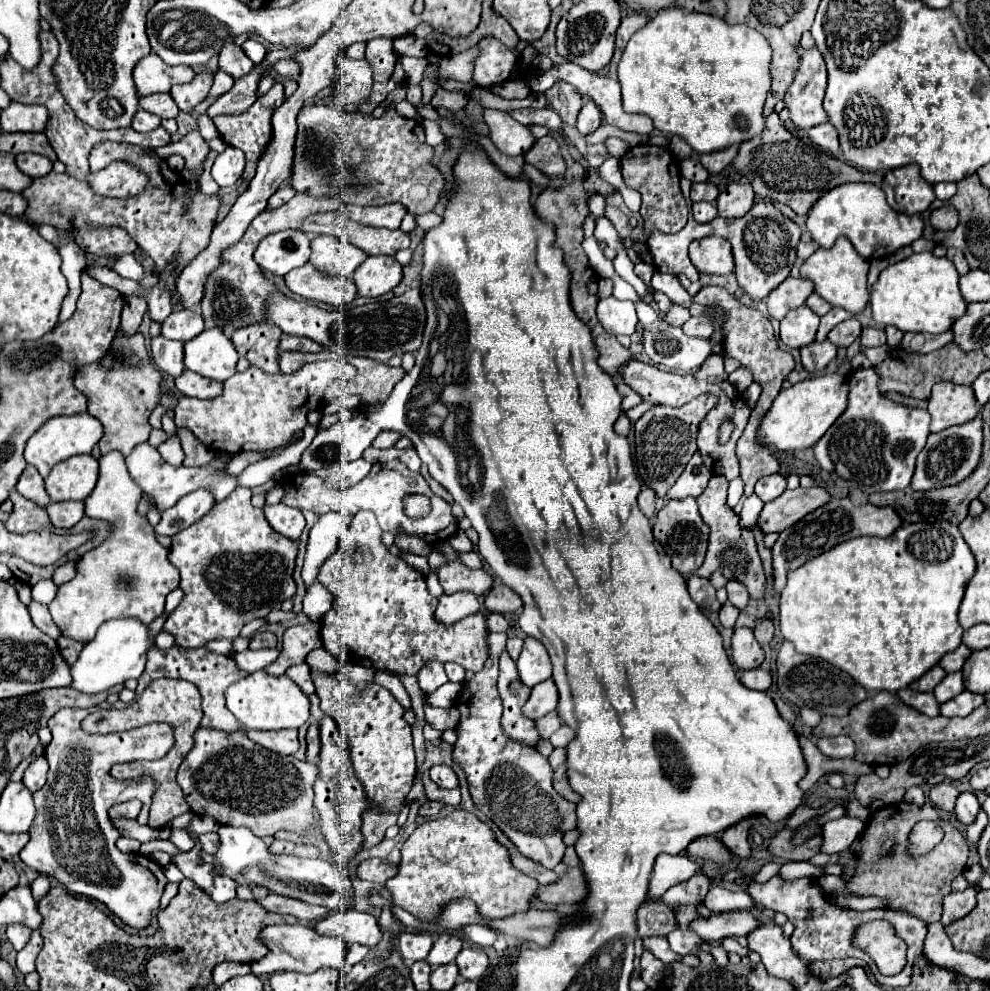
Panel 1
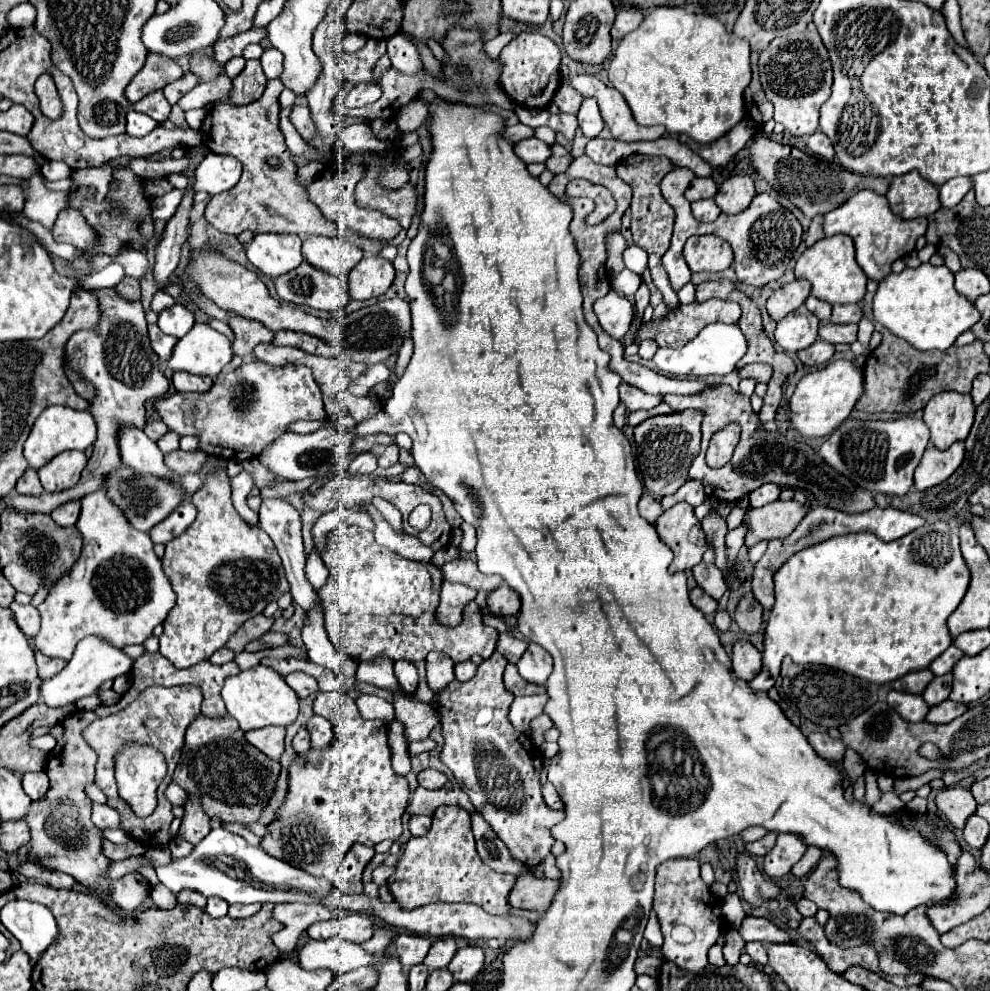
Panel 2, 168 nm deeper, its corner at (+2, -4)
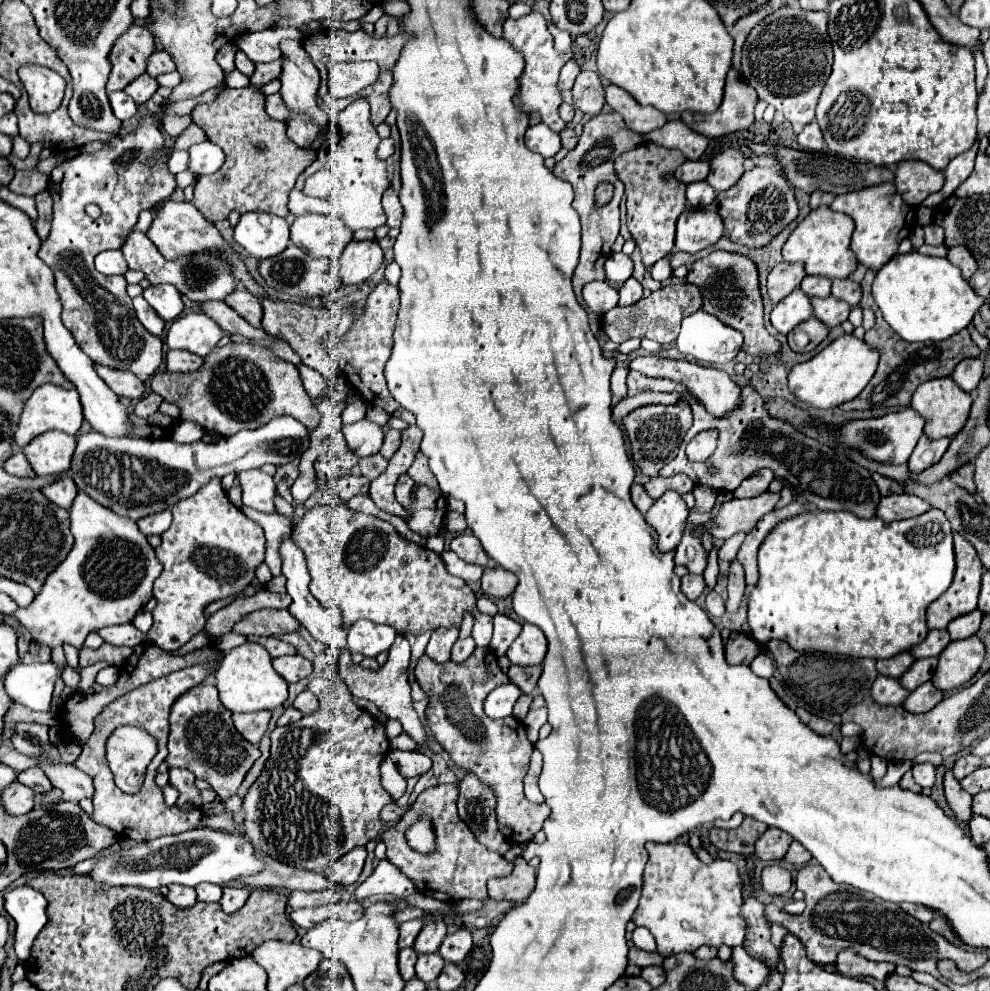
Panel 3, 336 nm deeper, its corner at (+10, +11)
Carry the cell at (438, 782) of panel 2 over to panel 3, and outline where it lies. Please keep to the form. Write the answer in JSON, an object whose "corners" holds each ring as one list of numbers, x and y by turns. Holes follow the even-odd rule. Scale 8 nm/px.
{"corners":[[391,750,387,754,395,764,399,764,399,772,405,776,405,778,411,778,411,776,421,776,425,772,431,770,431,758,419,750,413,750,413,752,405,752,405,750]]}

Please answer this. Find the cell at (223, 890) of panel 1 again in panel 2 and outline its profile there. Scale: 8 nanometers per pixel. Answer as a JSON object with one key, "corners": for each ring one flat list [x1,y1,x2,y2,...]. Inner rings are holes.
{"corners":[[211,897,211,899,207,899,205,911,207,911,211,917,225,917,225,915,227,915,227,907,229,907,229,905,227,905,223,899]]}

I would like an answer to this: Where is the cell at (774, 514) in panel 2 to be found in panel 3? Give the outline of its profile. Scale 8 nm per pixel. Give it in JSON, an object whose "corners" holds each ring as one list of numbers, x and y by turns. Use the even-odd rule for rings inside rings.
{"corners":[[763,492,757,498,729,500,721,506,721,512,715,518,715,528,711,530,713,538,723,542,737,532,751,532,761,516,771,512,779,502,779,494]]}

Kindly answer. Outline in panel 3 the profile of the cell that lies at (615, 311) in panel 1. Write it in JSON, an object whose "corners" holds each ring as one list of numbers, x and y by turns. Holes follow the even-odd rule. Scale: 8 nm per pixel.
{"corners":[[589,282,583,286,583,300,585,304,603,316,609,312,609,308,615,308,619,302,619,292,609,284,609,282]]}

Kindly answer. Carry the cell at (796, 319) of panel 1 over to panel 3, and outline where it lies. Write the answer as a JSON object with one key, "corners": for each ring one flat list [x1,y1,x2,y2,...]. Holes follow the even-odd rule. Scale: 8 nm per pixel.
{"corners":[[801,288,793,290,789,296,785,296,779,304,773,306,771,312,771,324,781,332,789,334,797,324,811,318,811,302]]}

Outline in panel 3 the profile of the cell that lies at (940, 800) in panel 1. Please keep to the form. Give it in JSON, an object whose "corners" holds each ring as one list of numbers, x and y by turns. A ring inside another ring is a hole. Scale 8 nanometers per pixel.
{"corners":[[951,770,945,772,943,776,943,788,945,788,945,798,947,798,947,804,949,808,955,812,957,820,959,822,967,822,971,818,971,794,965,792,961,786,959,786,959,780,953,776]]}

